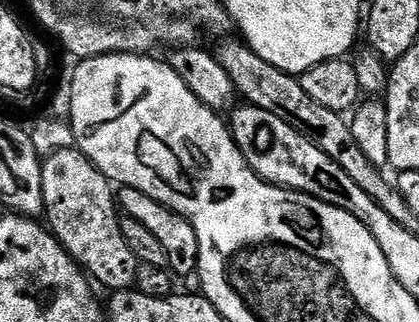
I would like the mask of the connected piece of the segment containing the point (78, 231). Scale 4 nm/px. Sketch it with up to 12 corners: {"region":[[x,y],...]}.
{"region":[[78,148],[48,152],[46,224],[107,291],[141,263],[116,190]]}

